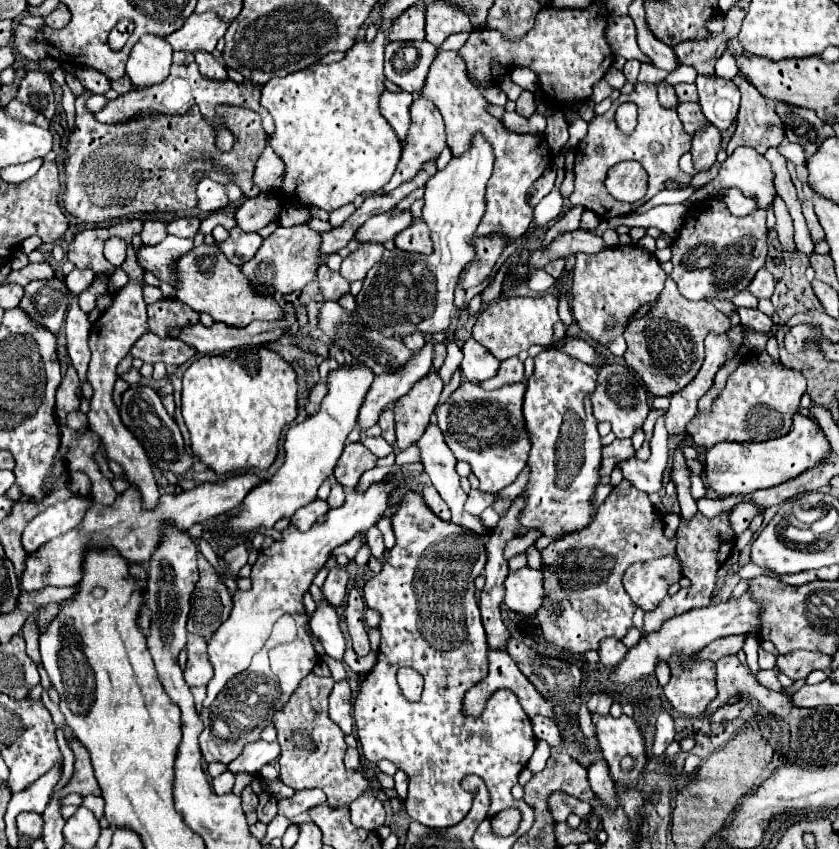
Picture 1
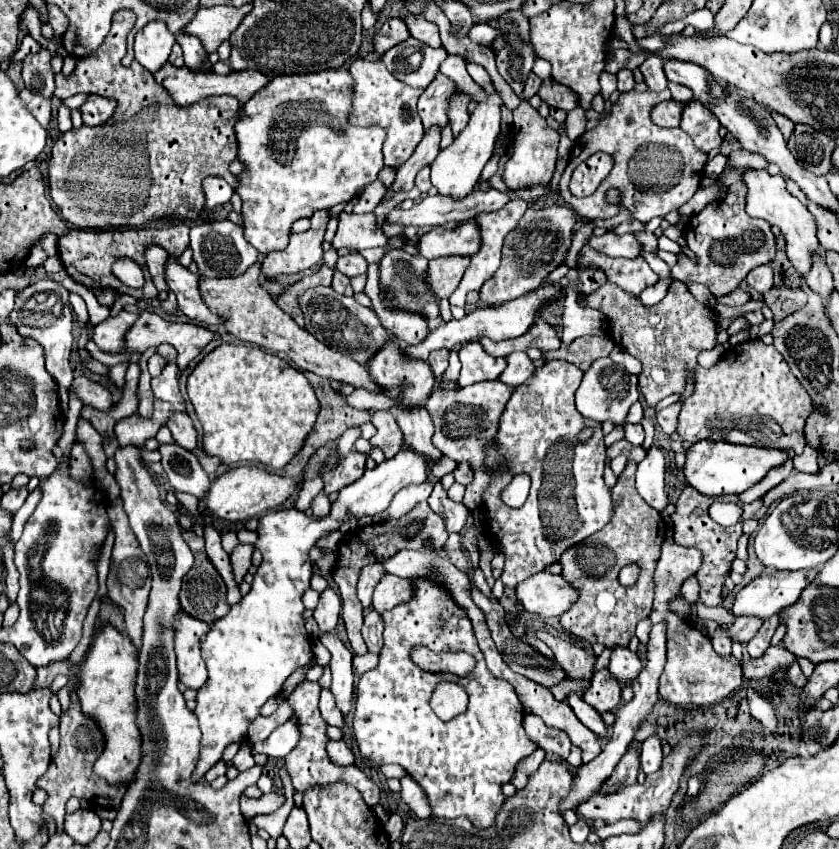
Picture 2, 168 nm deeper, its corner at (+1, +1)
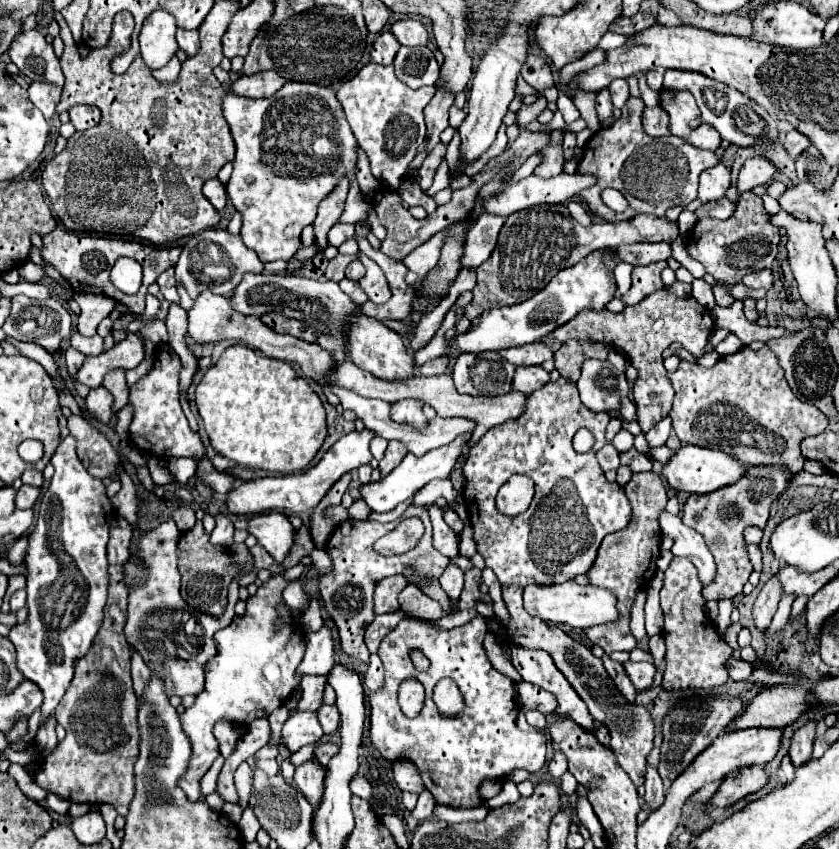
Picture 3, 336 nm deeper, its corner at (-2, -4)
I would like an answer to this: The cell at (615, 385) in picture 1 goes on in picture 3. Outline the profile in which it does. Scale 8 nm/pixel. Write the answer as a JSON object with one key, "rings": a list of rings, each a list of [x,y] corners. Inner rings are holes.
{"rings":[[[586,360],[576,384],[582,404],[592,412],[620,414],[620,400],[630,396],[630,384],[624,372],[616,370],[608,360]]]}

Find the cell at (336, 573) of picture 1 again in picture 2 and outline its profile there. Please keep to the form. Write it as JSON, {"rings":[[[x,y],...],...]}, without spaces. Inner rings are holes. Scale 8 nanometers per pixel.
{"rings":[[[329,587],[321,593],[319,605],[315,609],[315,621],[319,625],[319,635],[323,633],[333,633],[339,621],[339,611],[341,611],[341,599],[339,595]]]}

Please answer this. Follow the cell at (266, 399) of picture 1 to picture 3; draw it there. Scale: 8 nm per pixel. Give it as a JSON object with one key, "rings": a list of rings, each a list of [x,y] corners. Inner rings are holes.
{"rings":[[[228,346],[220,360],[208,368],[200,384],[196,386],[196,406],[204,420],[212,448],[228,460],[254,470],[270,470],[280,474],[292,474],[304,470],[320,450],[326,438],[326,414],[320,396],[312,390],[308,380],[296,374],[296,370],[268,356],[260,356],[248,346]]]}

